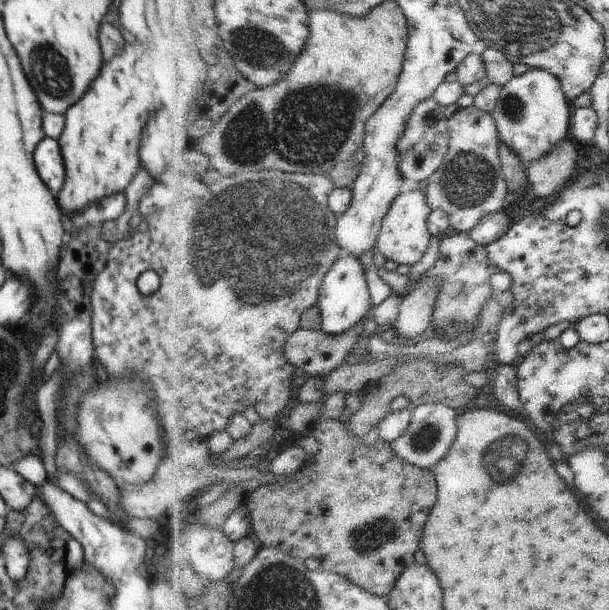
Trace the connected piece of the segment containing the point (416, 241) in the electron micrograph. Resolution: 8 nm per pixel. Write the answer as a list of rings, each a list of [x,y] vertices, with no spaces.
[[[413,189],[402,193],[394,202],[393,208],[390,209],[389,216],[385,218],[376,250],[381,251],[387,260],[393,260],[399,264],[408,264],[414,267],[422,262],[433,244],[429,218],[434,211],[424,190]]]

